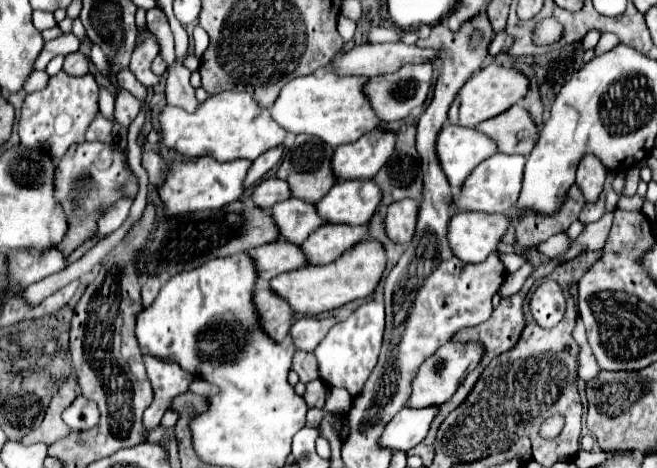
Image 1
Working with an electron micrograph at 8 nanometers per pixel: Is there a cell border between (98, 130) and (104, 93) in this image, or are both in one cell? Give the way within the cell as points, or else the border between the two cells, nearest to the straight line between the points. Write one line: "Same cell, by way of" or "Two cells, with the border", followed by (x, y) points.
Two cells, with the border (99, 110), (101, 110), (104, 113), (105, 117), (108, 117), (111, 121), (114, 121)

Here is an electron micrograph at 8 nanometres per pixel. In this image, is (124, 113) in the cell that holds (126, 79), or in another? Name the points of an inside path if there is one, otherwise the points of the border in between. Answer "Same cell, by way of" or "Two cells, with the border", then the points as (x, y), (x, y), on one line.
Two cells, with the border (121, 87), (129, 91), (129, 93), (131, 93), (131, 95), (133, 95), (135, 99), (138, 99), (141, 102)

